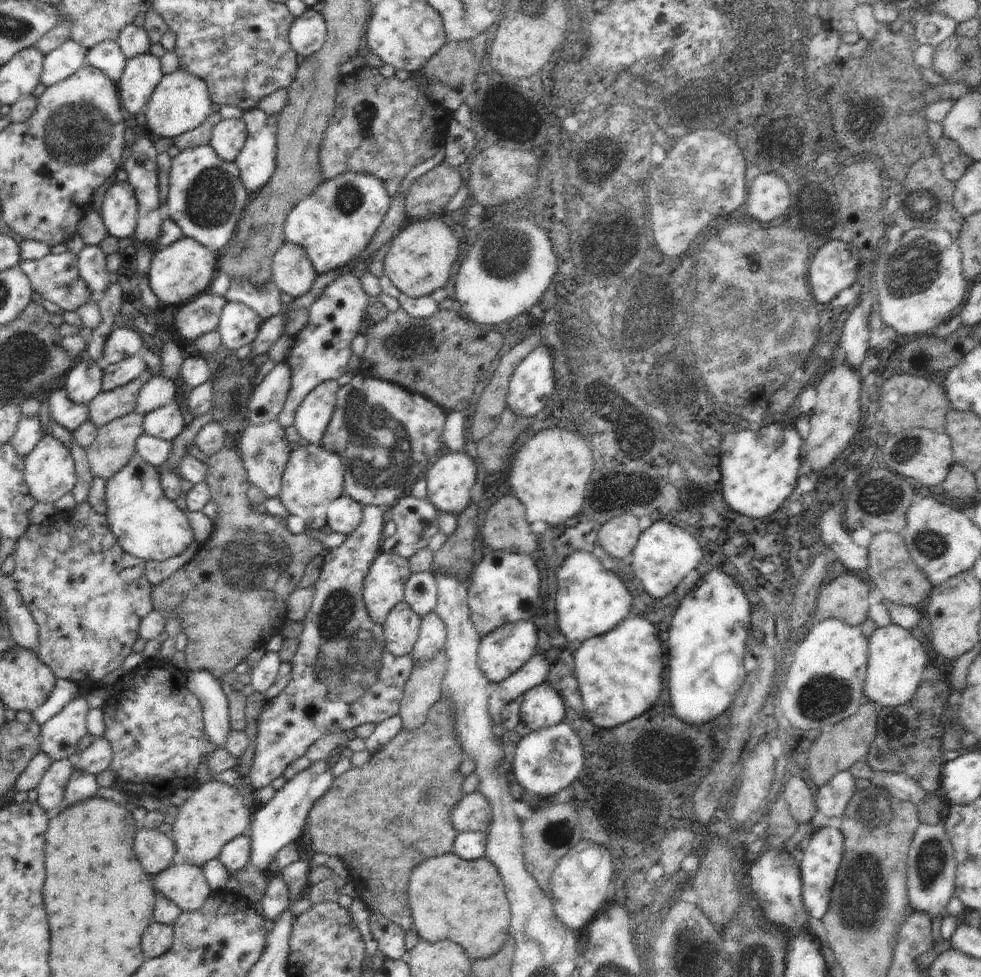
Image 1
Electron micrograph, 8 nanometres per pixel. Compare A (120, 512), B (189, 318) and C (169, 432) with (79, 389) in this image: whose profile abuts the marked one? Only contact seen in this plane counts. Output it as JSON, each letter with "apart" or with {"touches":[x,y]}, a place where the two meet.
{"A":"apart","B":"apart","C":"apart"}

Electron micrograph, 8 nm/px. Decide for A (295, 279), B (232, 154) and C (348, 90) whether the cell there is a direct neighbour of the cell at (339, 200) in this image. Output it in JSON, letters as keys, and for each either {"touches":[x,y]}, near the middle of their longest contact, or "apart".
{"A":{"touches":[306,253]},"B":"apart","C":{"touches":[364,173]}}

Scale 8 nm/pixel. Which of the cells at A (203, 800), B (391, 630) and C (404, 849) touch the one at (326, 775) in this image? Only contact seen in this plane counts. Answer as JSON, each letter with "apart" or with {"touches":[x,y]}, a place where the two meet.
{"A":{"touches":[250,823]},"B":"apart","C":{"touches":[313,805]}}

